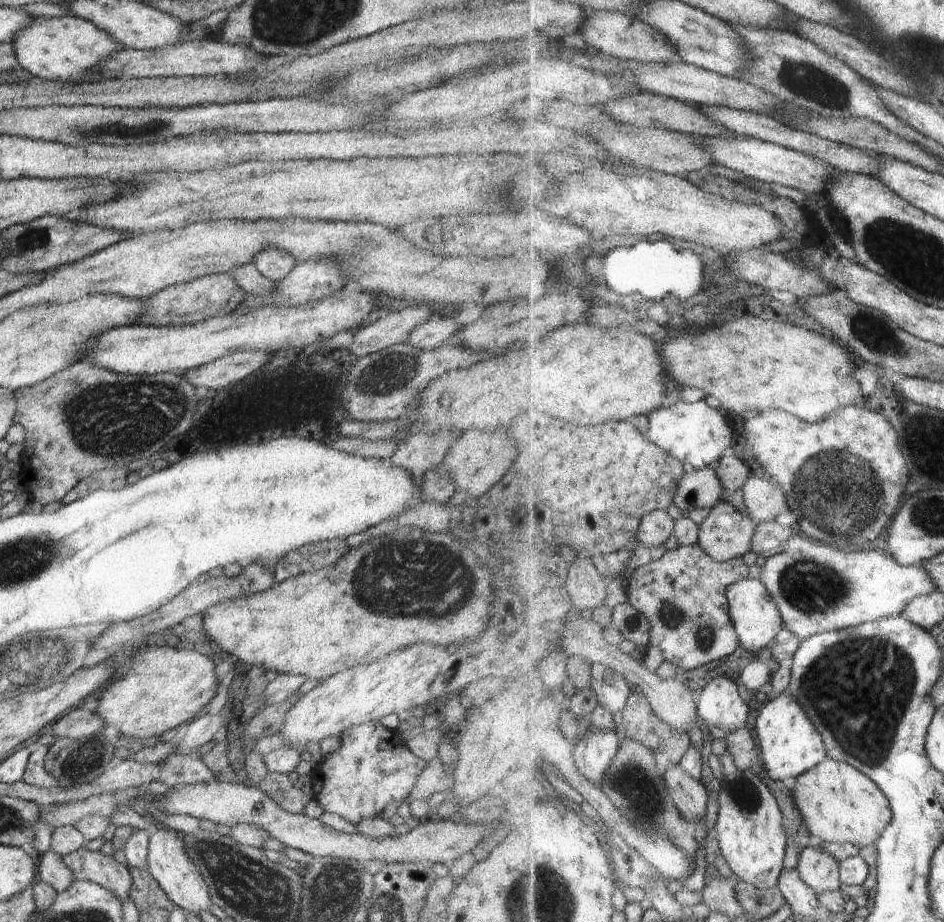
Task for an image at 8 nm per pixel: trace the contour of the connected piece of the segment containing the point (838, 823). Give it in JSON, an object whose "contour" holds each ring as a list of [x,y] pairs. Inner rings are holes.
{"contour":[[[828,757],[820,766],[797,778],[793,796],[814,840],[872,846],[895,817],[887,794],[862,770]]]}

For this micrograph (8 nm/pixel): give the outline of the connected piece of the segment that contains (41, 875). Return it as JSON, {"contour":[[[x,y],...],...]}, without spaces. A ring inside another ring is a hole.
{"contour":[[[54,851],[36,855],[35,861],[37,878],[50,884],[57,893],[64,892],[76,880],[62,857]]]}

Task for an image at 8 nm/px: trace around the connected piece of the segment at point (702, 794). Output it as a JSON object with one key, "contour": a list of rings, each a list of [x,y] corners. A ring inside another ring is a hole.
{"contour":[[[676,764],[668,769],[666,784],[678,810],[684,814],[686,820],[692,822],[704,819],[708,814],[710,794],[702,781],[692,778],[692,774],[688,774],[688,770],[682,768],[682,764]]]}

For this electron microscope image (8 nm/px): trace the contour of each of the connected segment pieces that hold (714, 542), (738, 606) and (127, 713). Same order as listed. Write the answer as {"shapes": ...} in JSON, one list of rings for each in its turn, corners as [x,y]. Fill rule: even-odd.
{"shapes":[[[[726,499],[713,507],[711,513],[701,524],[698,541],[700,546],[706,550],[706,554],[710,554],[718,562],[728,562],[735,558],[745,557],[754,550],[752,542],[755,541],[758,526],[760,523],[754,522],[754,518],[747,511],[740,511],[730,504],[729,499]]],[[[747,578],[732,584],[728,588],[728,600],[732,604],[732,620],[738,630],[740,642],[752,652],[764,650],[766,646],[770,647],[786,627],[780,606],[761,578]]],[[[174,646],[146,648],[142,652],[135,650],[131,655],[130,668],[123,675],[120,674],[112,679],[98,700],[96,716],[102,718],[104,730],[116,727],[119,734],[126,738],[152,738],[160,736],[171,728],[184,727],[189,721],[208,710],[219,684],[216,680],[215,665],[206,655],[195,650],[178,650]]]]}

